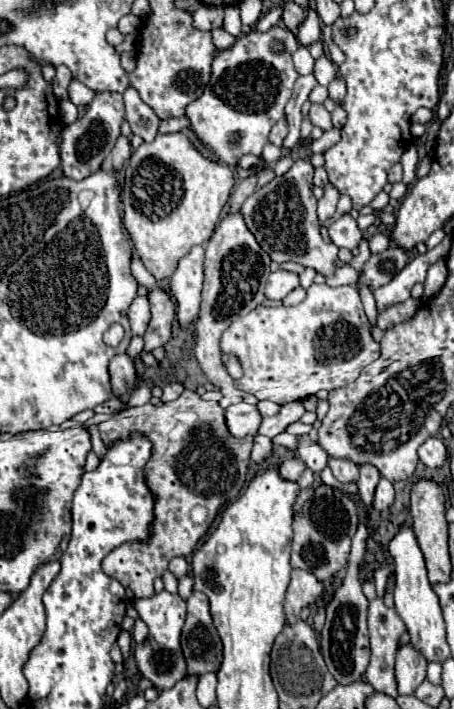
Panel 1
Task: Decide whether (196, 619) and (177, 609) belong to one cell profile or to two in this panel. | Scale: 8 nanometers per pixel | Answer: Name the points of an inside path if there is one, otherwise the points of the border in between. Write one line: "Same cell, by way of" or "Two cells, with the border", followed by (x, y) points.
Two cells, with the border (186, 600), (187, 618), (185, 619), (185, 624), (181, 633), (181, 645), (183, 655), (185, 656), (185, 661), (187, 662), (188, 675)

